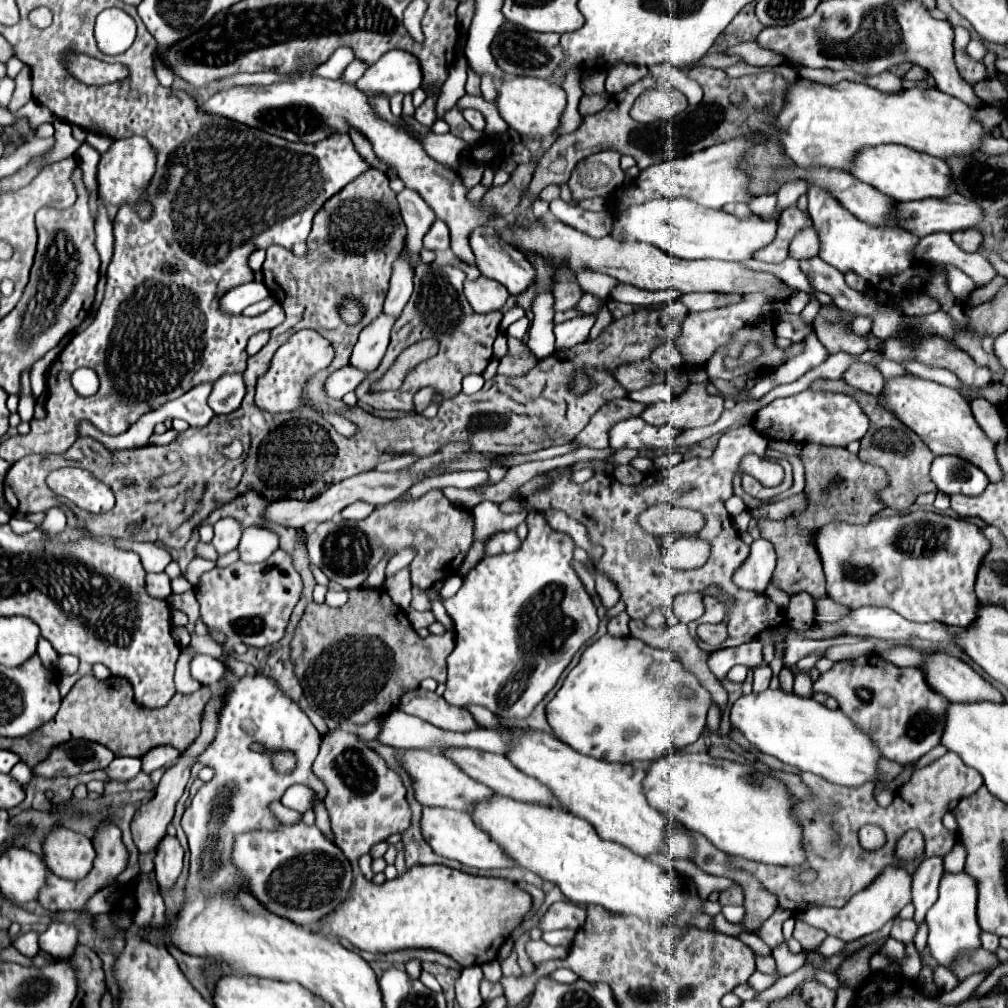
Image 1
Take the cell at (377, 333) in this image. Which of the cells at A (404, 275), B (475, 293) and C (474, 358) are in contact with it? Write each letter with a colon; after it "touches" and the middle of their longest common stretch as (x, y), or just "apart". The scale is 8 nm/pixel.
A: touches (388, 315)
B: apart
C: touches (386, 349)

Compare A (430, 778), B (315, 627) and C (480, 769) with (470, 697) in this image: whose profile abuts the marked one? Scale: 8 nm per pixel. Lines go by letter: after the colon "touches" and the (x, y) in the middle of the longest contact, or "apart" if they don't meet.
A: apart
B: touches (448, 655)
C: apart

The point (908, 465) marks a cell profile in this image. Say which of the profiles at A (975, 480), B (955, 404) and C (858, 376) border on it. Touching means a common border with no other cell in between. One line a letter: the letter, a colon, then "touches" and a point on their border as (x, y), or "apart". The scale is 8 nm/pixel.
A: touches (929, 475)
B: touches (906, 426)
C: touches (857, 388)

